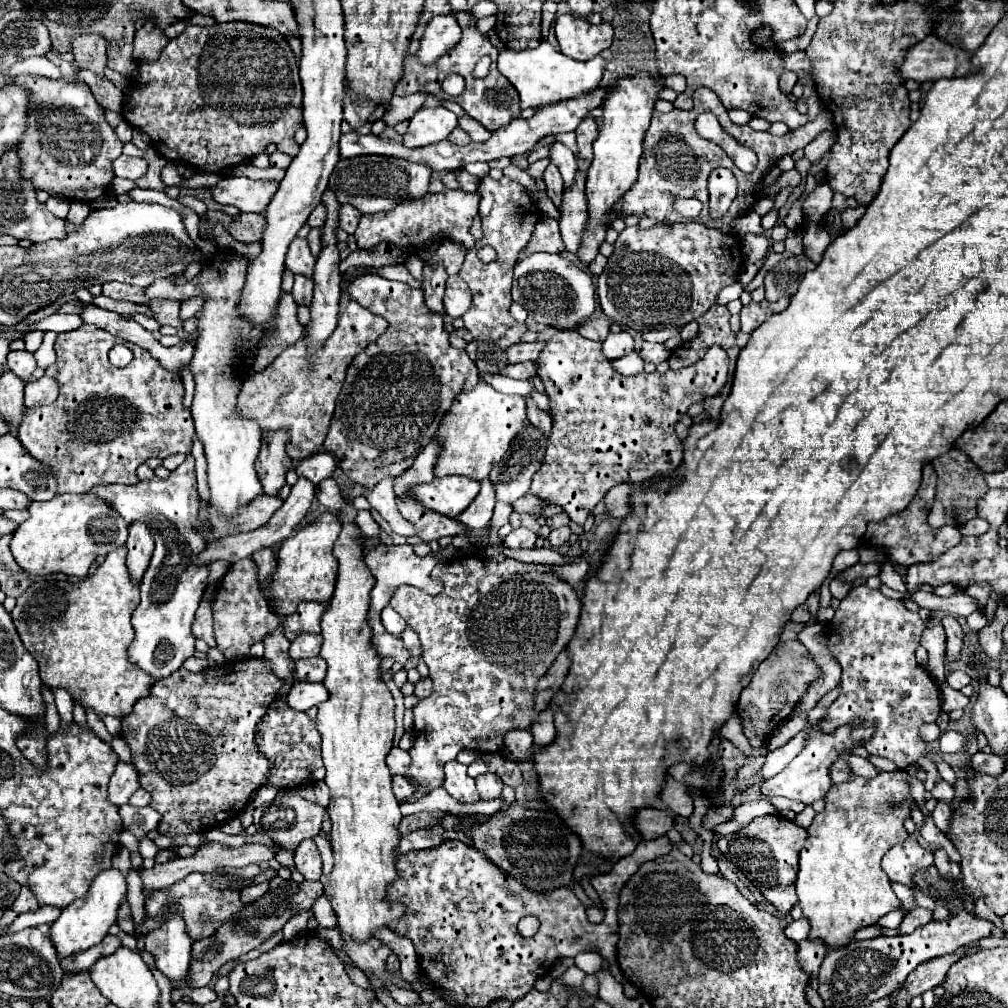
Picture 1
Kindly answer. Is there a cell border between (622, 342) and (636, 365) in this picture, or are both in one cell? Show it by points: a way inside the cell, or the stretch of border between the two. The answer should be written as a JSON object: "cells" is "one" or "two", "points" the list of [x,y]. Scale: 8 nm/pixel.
{"cells":"two","points":[[610,360],[619,359],[619,357],[629,355],[629,353],[632,353],[634,350]]}

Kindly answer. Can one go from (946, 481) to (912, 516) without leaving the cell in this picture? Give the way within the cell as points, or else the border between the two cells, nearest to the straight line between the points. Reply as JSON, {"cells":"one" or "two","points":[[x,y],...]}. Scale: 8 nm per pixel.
{"cells":"two","points":[[932,464],[937,476],[937,482],[933,508],[928,516],[929,525],[933,529],[940,529],[944,526],[960,528]]}

